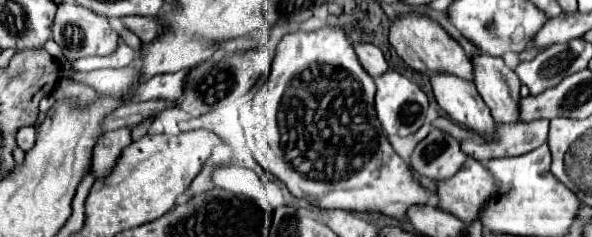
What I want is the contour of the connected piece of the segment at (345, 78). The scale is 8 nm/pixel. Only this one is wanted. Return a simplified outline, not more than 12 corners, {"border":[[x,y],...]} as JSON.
{"border":[[342,25],[296,31],[242,107],[292,195],[406,221],[388,143]]}

